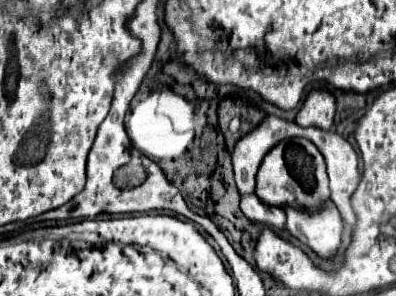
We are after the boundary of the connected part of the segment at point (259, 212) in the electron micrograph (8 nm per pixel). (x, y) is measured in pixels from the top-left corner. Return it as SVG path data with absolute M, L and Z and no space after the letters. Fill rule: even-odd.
M256 193L242 195L242 199L240 199L240 209L242 209L242 213L244 213L250 221L266 223L266 225L272 225L272 227L276 227L276 229L282 229L282 227L286 225L284 211L278 209L278 207L272 207L272 205L262 203L262 201L256 197Z

